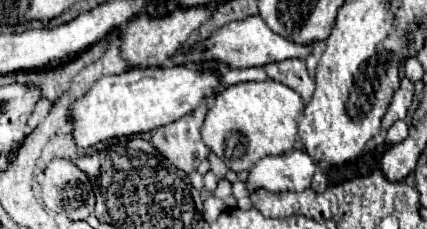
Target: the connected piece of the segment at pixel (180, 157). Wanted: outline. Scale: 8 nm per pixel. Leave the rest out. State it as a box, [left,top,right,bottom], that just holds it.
[153,102,209,172]

